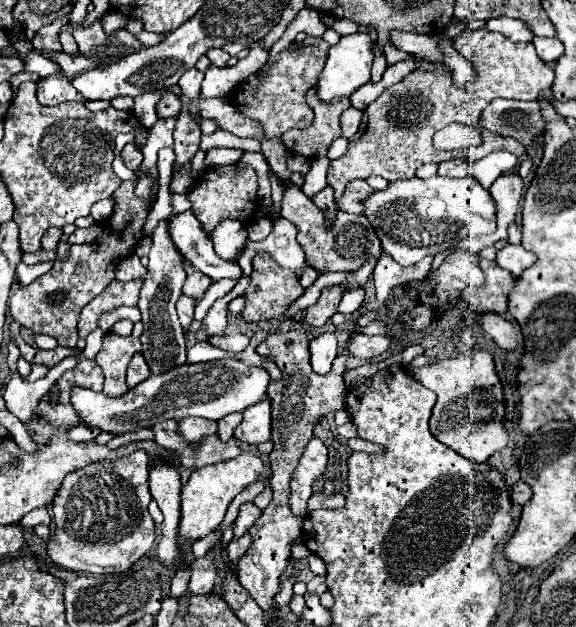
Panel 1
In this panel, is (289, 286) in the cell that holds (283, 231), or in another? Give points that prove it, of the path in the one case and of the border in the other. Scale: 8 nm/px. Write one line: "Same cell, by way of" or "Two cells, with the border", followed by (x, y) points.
Two cells, with the border (249, 277), (251, 274), (252, 258), (257, 253), (263, 251), (268, 252), (281, 267), (296, 273)

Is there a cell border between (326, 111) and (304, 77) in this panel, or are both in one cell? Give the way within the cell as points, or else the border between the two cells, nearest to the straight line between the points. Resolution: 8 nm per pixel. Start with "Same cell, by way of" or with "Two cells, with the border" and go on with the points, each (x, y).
Two cells, with the border (281, 138), (282, 134), (288, 130), (304, 129), (312, 125), (314, 111), (307, 103), (306, 97), (307, 93), (314, 87)

